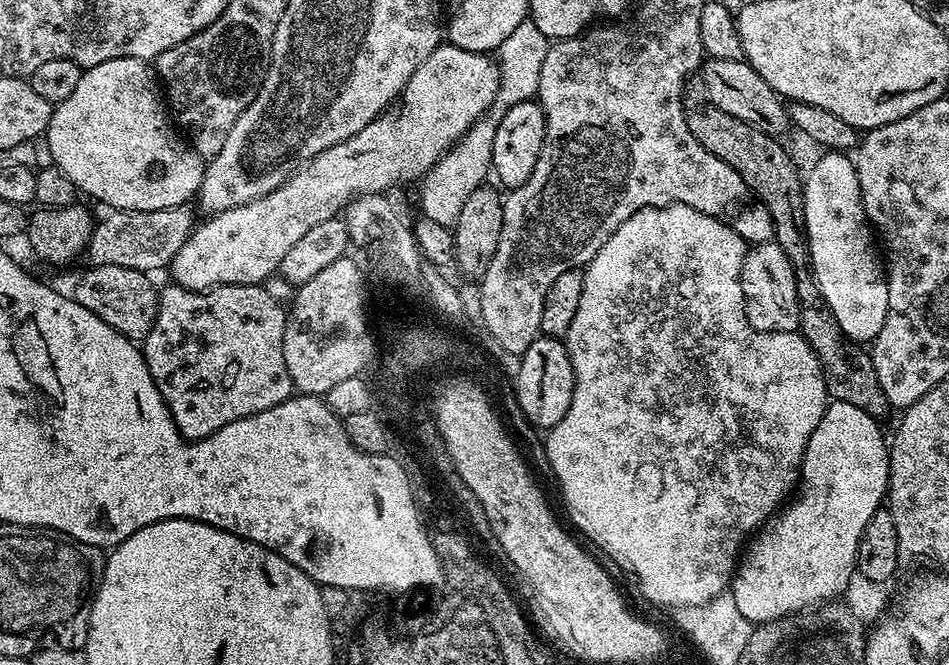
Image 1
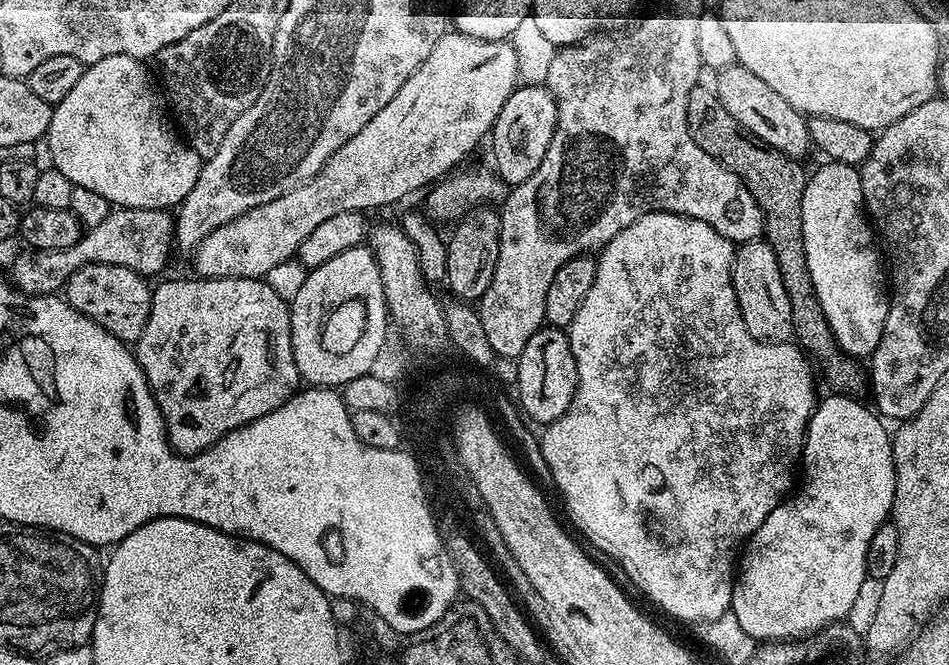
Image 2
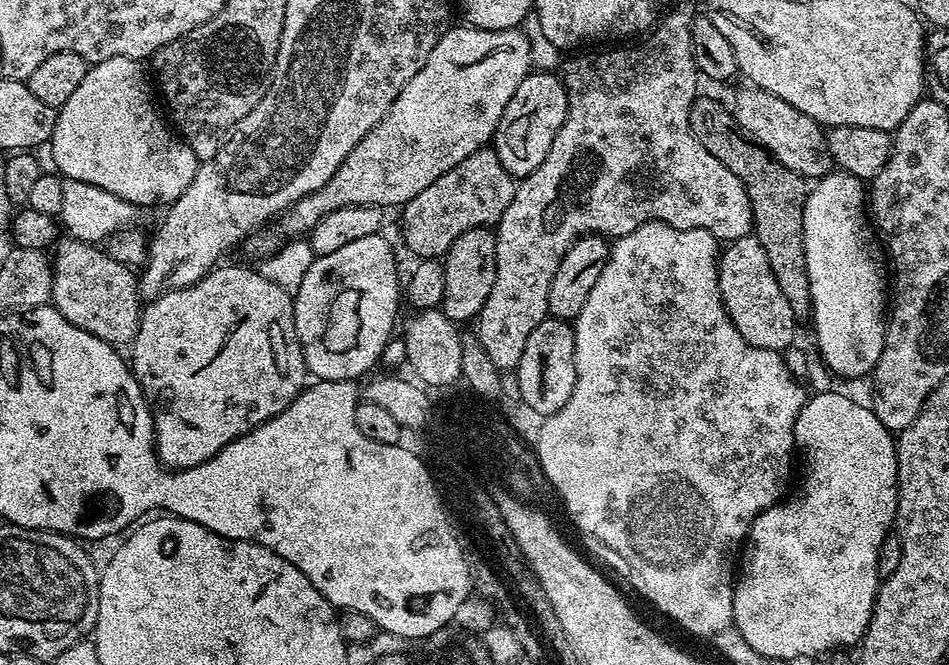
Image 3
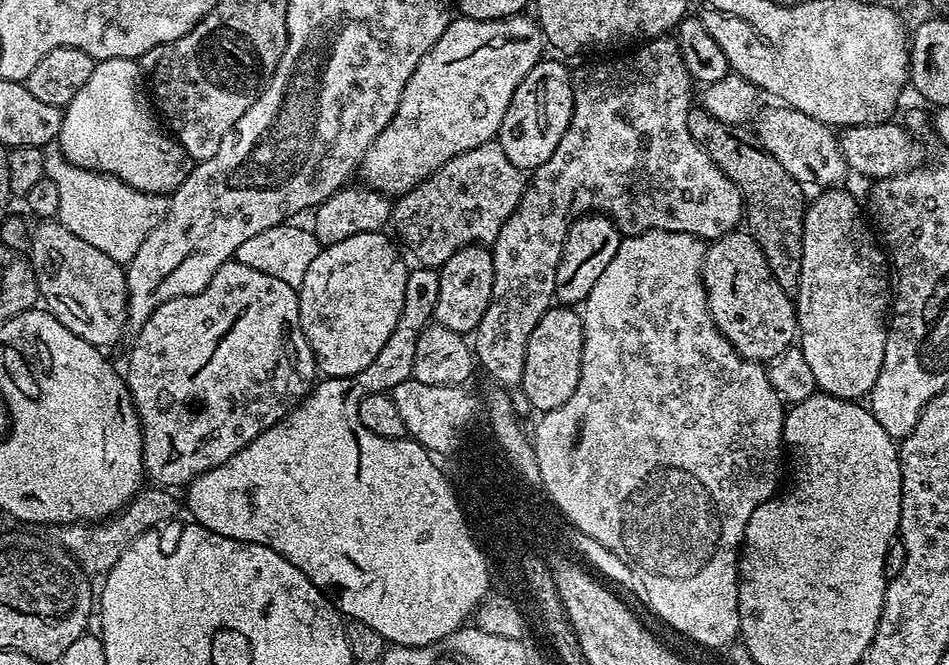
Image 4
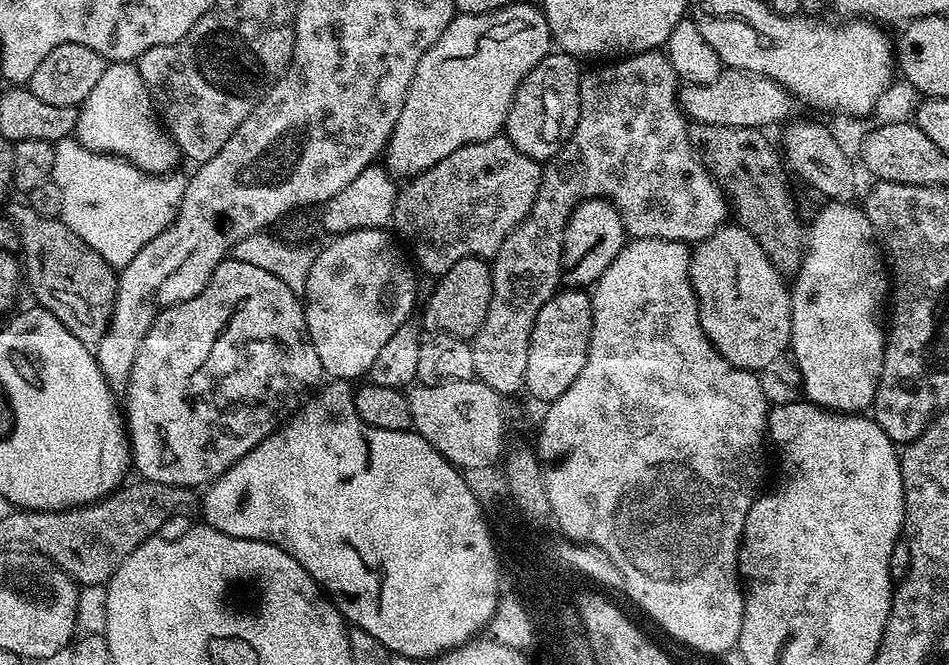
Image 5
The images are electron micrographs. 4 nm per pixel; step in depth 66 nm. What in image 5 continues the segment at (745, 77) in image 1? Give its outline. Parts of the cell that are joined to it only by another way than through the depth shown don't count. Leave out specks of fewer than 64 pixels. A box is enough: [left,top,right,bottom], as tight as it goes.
[784,123,856,203]

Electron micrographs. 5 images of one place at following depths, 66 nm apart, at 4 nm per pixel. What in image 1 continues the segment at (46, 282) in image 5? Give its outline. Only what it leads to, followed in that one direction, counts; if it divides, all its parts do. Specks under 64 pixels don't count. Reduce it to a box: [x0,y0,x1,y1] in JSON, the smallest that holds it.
[74,266,158,341]

